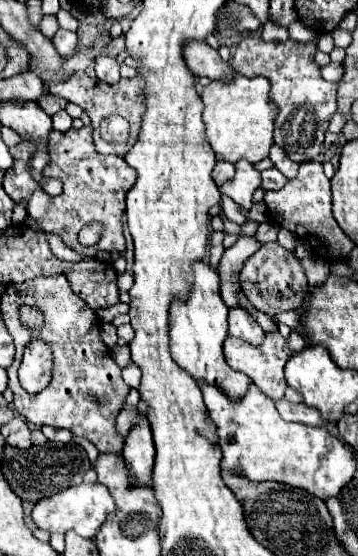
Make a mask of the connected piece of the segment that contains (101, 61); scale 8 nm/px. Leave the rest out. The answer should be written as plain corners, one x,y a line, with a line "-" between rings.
98,56
96,58
96,78
102,82
118,82
120,80
120,64
114,56

